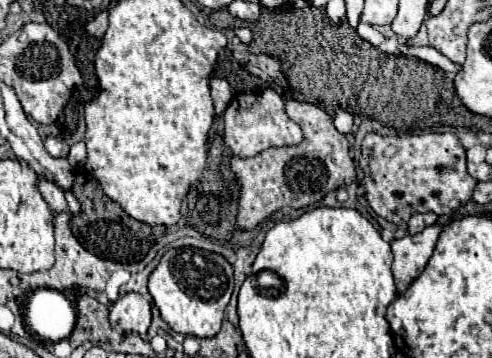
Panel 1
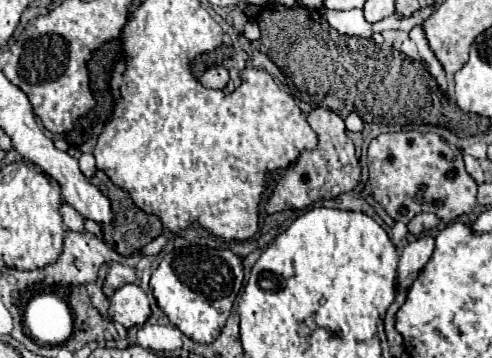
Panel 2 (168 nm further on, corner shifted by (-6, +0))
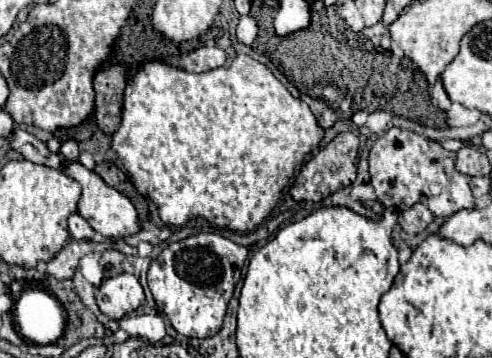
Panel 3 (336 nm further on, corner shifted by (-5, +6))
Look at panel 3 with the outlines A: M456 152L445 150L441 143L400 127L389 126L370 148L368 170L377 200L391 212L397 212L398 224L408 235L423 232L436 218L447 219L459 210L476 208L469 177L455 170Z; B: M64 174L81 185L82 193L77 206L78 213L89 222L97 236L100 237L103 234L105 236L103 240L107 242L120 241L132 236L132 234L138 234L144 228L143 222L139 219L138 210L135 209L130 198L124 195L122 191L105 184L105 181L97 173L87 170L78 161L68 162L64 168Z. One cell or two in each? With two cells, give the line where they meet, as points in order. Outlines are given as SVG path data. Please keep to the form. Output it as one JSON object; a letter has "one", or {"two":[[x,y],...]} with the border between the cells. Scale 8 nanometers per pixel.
{"A":{"two":[[398,215],[410,205],[420,202],[434,216]]},"B":"one"}

